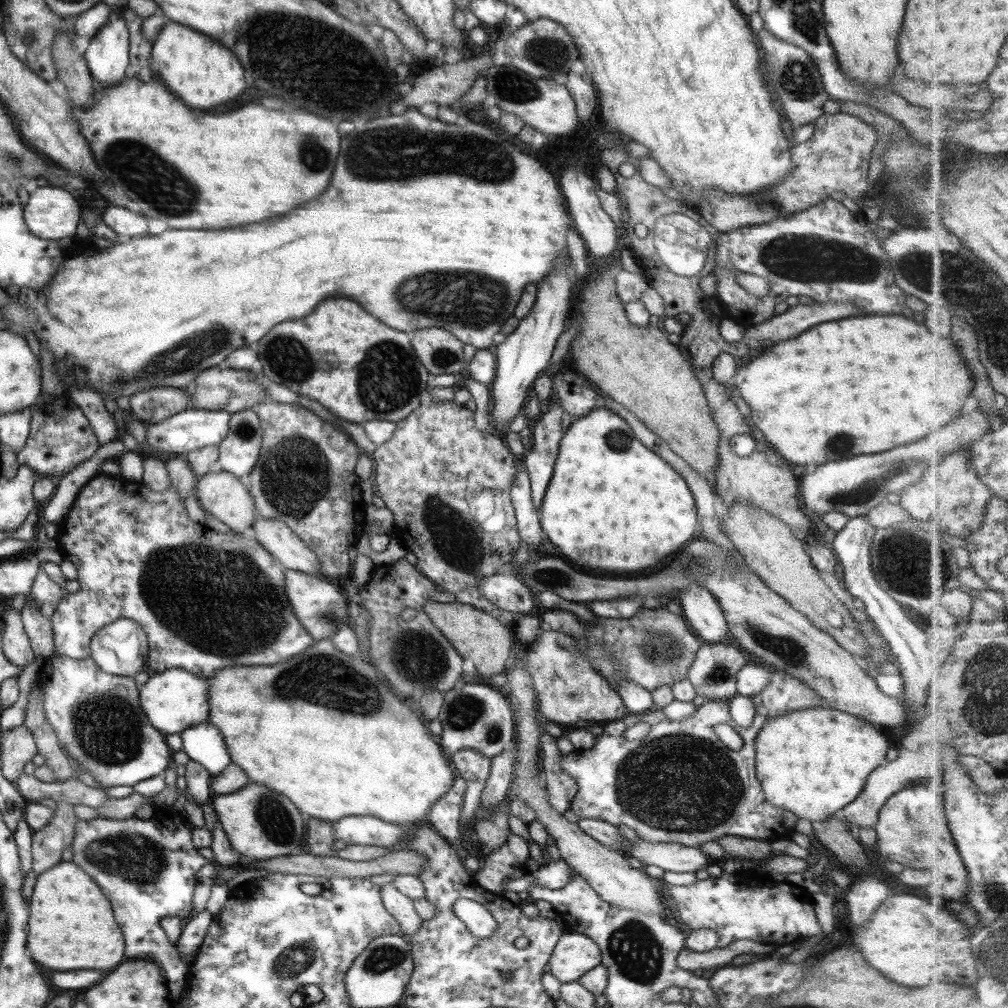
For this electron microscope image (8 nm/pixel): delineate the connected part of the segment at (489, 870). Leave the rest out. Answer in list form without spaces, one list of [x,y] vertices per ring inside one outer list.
[[[511,831],[499,848],[490,852],[483,860],[483,868],[477,870],[474,881],[489,894],[502,895],[501,884],[515,870],[523,869],[528,856],[527,841]]]

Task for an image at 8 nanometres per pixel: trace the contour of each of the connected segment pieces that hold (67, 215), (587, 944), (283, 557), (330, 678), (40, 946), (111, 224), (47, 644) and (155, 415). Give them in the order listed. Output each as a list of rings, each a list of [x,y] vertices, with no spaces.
[[[48,184],[29,189],[22,214],[24,224],[33,236],[58,241],[65,236],[74,236],[81,218],[81,206],[69,192]]]
[[[563,930],[549,960],[549,972],[560,984],[576,981],[600,964],[598,946],[584,934]]]
[[[255,516],[252,525],[254,539],[265,549],[269,555],[273,556],[276,563],[285,570],[295,570],[322,578],[319,573],[319,563],[317,556],[313,555],[303,544],[303,541],[284,523],[275,519],[266,519]]]
[[[330,636],[314,641],[307,650],[302,650],[299,654],[293,655],[285,662],[279,662],[275,666],[223,668],[206,680],[208,682],[208,722],[222,734],[230,761],[243,770],[250,782],[257,782],[257,784],[263,782],[267,788],[276,790],[284,797],[289,798],[300,813],[303,812],[313,818],[319,818],[319,820],[329,820],[329,822],[335,822],[344,816],[372,816],[391,824],[418,825],[425,823],[430,808],[453,784],[455,771],[451,767],[448,757],[443,754],[437,738],[428,733],[427,723],[423,721],[423,718],[421,716],[417,718],[417,714],[411,708],[407,708],[401,700],[397,700],[389,692],[388,685],[384,681],[379,682],[381,677],[367,660],[359,658],[359,653],[348,655],[337,650],[333,646]]]
[[[59,861],[53,868],[38,874],[34,884],[33,894],[29,898],[29,950],[33,950],[33,958],[37,958],[37,964],[51,968],[51,970],[107,970],[107,968],[117,966],[117,962],[123,960],[123,936],[111,916],[111,906],[109,906],[107,898],[99,892],[99,888],[91,882],[91,878],[83,870],[79,870],[72,861]]]
[[[109,206],[101,215],[103,224],[115,232],[120,239],[128,239],[133,236],[143,236],[147,234],[147,222],[143,216],[133,214],[125,208]]]
[[[29,599],[19,611],[23,631],[30,642],[33,654],[41,657],[54,656],[53,630],[50,618],[41,615],[39,607]]]
[[[155,388],[142,390],[128,397],[129,412],[139,421],[161,422],[169,415],[181,412],[189,406],[189,388]]]

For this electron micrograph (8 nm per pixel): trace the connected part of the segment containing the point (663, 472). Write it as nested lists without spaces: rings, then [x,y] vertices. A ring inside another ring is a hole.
[[[552,402],[548,405],[548,409],[542,415],[537,417],[536,421],[529,421],[523,414],[515,416],[508,422],[507,428],[504,428],[501,439],[504,444],[511,451],[511,454],[520,458],[524,467],[526,468],[528,479],[530,482],[530,495],[531,502],[536,510],[539,512],[540,527],[545,532],[546,537],[550,540],[553,546],[557,546],[557,550],[581,564],[581,566],[589,566],[589,568],[599,568],[599,570],[607,570],[607,572],[615,572],[615,574],[623,574],[623,572],[637,572],[637,570],[643,570],[647,566],[653,566],[657,562],[661,562],[667,554],[673,554],[677,552],[677,548],[685,542],[689,542],[695,538],[695,528],[699,528],[698,514],[696,512],[696,506],[694,503],[693,495],[688,489],[686,482],[683,482],[682,478],[679,478],[677,471],[673,470],[662,458],[655,456],[651,450],[643,448],[633,436],[627,436],[630,428],[627,423],[619,418],[614,412],[607,410],[605,407],[595,406],[586,415],[581,415],[578,419],[574,420],[566,412],[561,410],[561,407],[556,403]],[[525,427],[531,428],[532,444],[527,454],[523,454],[523,445],[521,445],[521,439],[517,436],[517,433]]]

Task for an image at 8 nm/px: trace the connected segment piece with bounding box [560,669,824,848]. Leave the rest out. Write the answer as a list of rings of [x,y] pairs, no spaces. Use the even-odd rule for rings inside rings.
[[[772,669],[765,688],[753,694],[751,700],[755,714],[750,725],[744,729],[734,728],[742,740],[742,747],[737,752],[722,746],[714,736],[713,726],[716,724],[725,722],[729,726],[734,726],[724,700],[717,702],[706,700],[688,717],[677,722],[670,721],[660,709],[655,708],[639,714],[626,713],[622,719],[604,722],[602,733],[596,737],[591,748],[574,749],[573,752],[561,757],[561,766],[573,780],[576,780],[578,786],[569,809],[579,819],[596,818],[613,826],[625,824],[635,831],[639,840],[647,842],[673,842],[698,848],[703,842],[716,841],[723,836],[761,841],[790,839],[794,834],[793,828],[798,816],[791,812],[785,816],[785,810],[773,808],[769,802],[763,800],[762,788],[755,778],[755,735],[767,719],[805,707],[824,706],[824,702],[801,681]],[[635,722],[649,724],[649,732],[643,739],[626,741],[623,738],[623,731]]]

